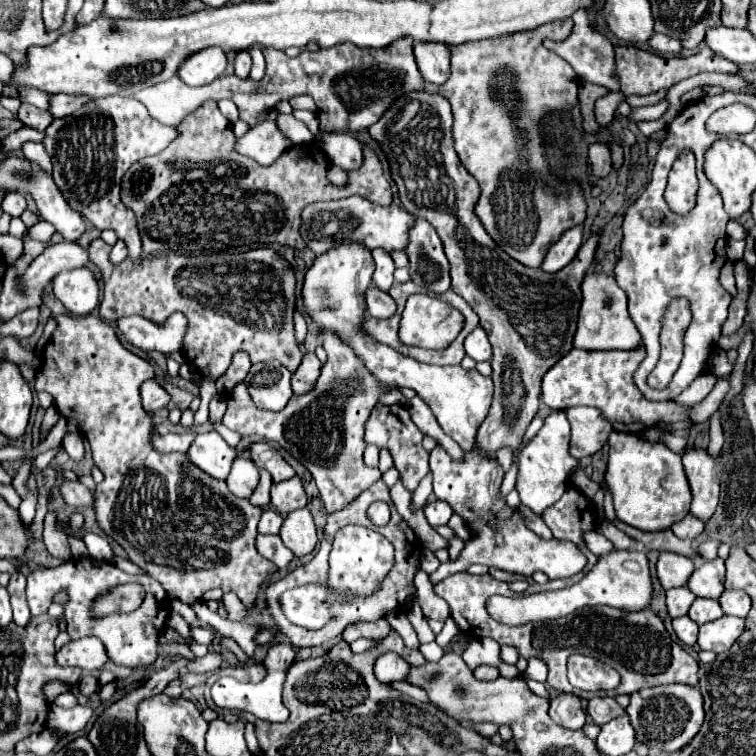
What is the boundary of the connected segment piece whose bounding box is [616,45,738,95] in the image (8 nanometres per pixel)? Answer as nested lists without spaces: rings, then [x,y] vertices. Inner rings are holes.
[[[620,45],[620,47],[616,47],[616,69],[618,69],[618,75],[620,75],[620,89],[622,89],[624,95],[650,95],[650,93],[656,93],[656,91],[660,91],[664,87],[672,87],[678,81],[688,79],[688,77],[692,77],[696,73],[702,73],[702,71],[736,73],[738,65],[728,61],[728,59],[724,59],[724,57],[720,57],[720,55],[716,55],[708,47],[702,47],[692,57],[666,59],[666,57],[654,55],[650,51],[638,49],[634,45]]]

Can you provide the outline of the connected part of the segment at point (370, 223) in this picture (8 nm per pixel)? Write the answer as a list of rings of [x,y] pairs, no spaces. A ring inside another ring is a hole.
[[[352,195],[348,199],[308,205],[302,211],[300,233],[316,255],[328,253],[328,249],[332,249],[334,245],[344,245],[344,241],[356,241],[370,251],[382,247],[388,253],[392,253],[392,251],[406,251],[408,229],[412,229],[412,215],[400,205],[392,203],[390,207],[382,207],[364,197]]]

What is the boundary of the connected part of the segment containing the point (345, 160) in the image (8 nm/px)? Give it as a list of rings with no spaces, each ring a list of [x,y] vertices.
[[[320,131],[316,139],[322,141],[322,149],[332,161],[342,169],[358,169],[362,165],[362,145],[350,133],[324,133]]]

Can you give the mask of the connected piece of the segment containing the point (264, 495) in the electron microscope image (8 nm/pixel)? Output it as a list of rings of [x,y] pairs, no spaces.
[[[260,469],[260,481],[258,481],[258,487],[254,489],[254,493],[250,497],[250,503],[258,505],[258,507],[268,505],[270,503],[270,487],[272,487],[270,473],[266,473],[264,469]]]

